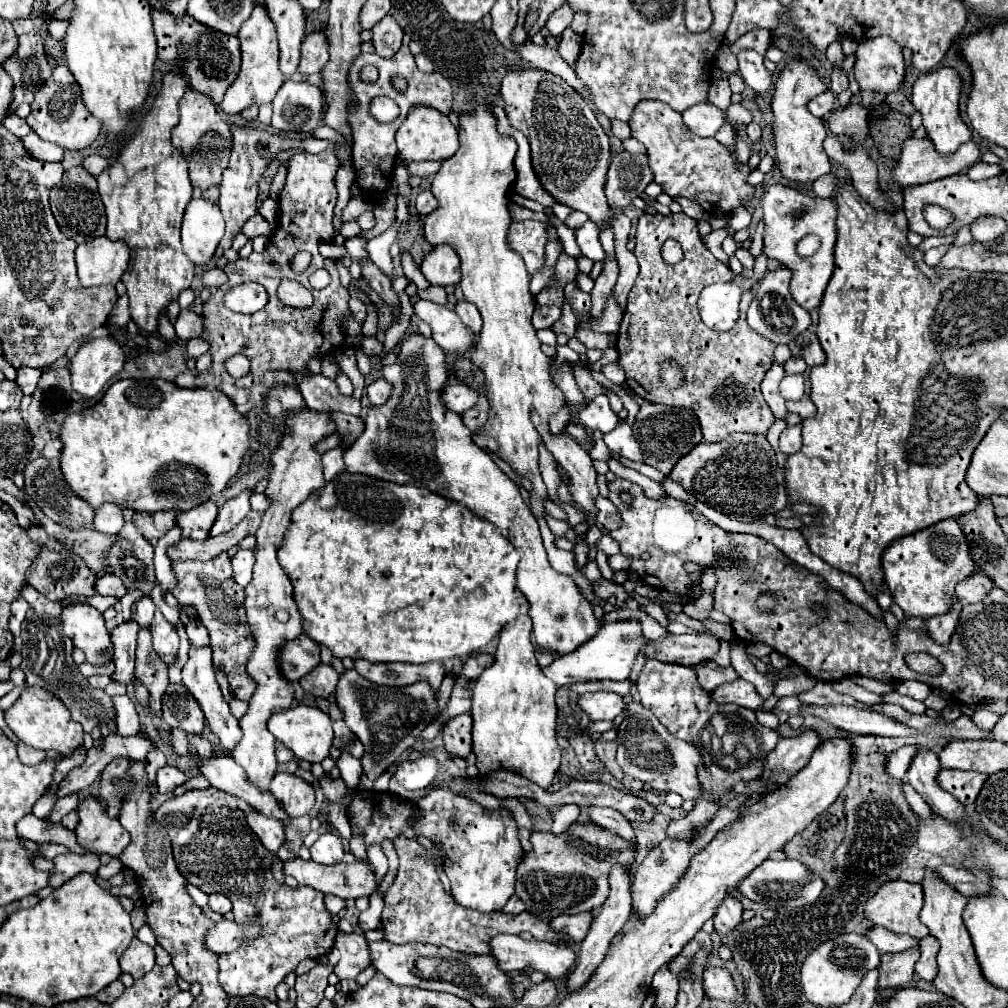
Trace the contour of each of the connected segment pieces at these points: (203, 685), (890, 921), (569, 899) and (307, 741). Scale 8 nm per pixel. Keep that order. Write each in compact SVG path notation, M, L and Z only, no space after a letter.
M190 645L190 653L188 653L188 661L182 669L182 677L184 677L184 685L188 687L188 691L196 697L196 701L200 703L208 723L210 723L210 729L218 735L220 743L224 749L232 749L232 745L236 745L236 741L240 741L240 725L238 725L238 719L230 715L230 709L228 709L228 703L224 701L222 697L222 691L216 683L216 673L214 673L214 667L212 667L212 649L206 645L206 647L194 647Z
M896 879L882 885L876 895L866 901L864 915L874 925L922 939L928 935L928 927L918 919L922 901L922 885Z
M574 821L564 833L556 835L552 831L532 831L530 835L532 851L522 857L518 863L518 873L516 873L516 895L524 899L526 911L542 917L544 921L550 921L552 917L564 915L564 913L584 913L584 911L594 911L600 909L602 903L606 901L610 893L608 885L608 875L614 865L620 865L628 873L634 867L638 845L632 841L622 839L620 835L612 833L610 829L604 829L596 825L594 821Z
M298 705L294 709L274 713L268 721L268 729L272 731L272 735L278 741L282 741L288 749L292 749L296 757L306 759L310 763L322 763L322 759L326 759L328 753L330 753L330 747L332 747L332 721L330 721L328 713L324 713L318 707Z

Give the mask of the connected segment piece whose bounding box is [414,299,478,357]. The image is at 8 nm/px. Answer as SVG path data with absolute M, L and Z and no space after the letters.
M418 299L414 303L414 313L432 327L432 339L452 357L466 353L466 349L472 349L478 343L478 337L474 339L460 317L444 305Z

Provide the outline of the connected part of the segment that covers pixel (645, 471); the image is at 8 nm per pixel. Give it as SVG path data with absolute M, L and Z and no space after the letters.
M620 456L620 461L626 467L630 467L658 483L660 483L666 477L665 475L662 475L662 473L660 473L658 470L649 465L646 465L645 463L632 462L622 456Z

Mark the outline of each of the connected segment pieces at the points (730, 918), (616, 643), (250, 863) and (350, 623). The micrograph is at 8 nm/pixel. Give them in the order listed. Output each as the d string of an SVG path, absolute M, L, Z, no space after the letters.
M726 897L714 915L714 929L718 935L728 935L742 923L742 905L734 897Z
M618 621L618 623L604 623L600 633L584 643L578 651L566 655L566 657L558 657L552 661L550 667L542 667L542 673L546 673L546 677L550 677L556 685L568 685L568 683L576 683L576 681L604 681L604 679L614 679L614 681L622 681L630 677L630 669L632 663L636 659L638 651L644 651L646 645L646 637L640 631L640 623L638 621Z
M214 787L210 789L192 789L186 791L182 797L174 797L168 803L164 803L156 811L156 819L166 825L168 835L172 839L172 849L176 857L176 865L180 873L186 877L188 883L202 889L206 895L222 893L232 901L232 913L234 921L238 925L258 925L262 935L256 937L250 943L244 943L238 947L238 951L222 953L220 963L220 985L228 995L256 995L266 997L270 1001L276 999L276 985L284 981L288 973L296 969L296 965L304 959L320 959L334 947L336 939L336 925L332 921L332 915L328 913L324 905L324 895L316 893L312 887L288 887L284 883L278 883L272 877L272 863L274 855L268 853L262 845L262 841L252 833L252 829L246 823L244 811L238 805L238 799L218 791Z
M342 473L336 481L330 481L320 493L314 493L308 501L300 503L292 513L292 529L288 529L288 537L280 547L280 563L294 585L294 601L304 621L304 633L318 643L330 647L332 655L344 659L364 657L366 661L404 661L404 663L428 663L428 661L446 661L456 655L468 655L484 645L488 645L506 623L514 621L518 609L518 593L516 593L516 565L520 555L514 545L492 525L484 521L476 513L472 513L466 505L454 503L430 489L416 485L398 485L382 479L372 479L368 475L348 475Z

